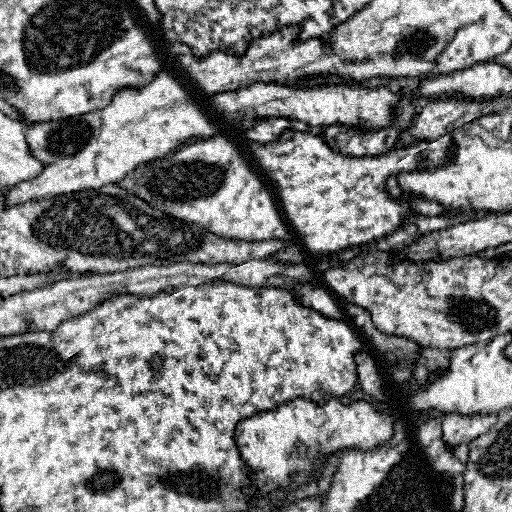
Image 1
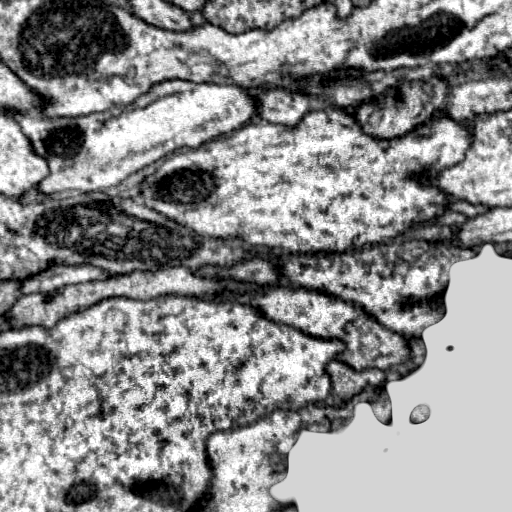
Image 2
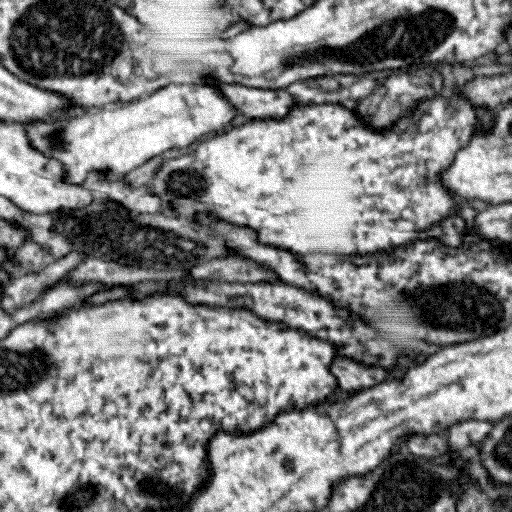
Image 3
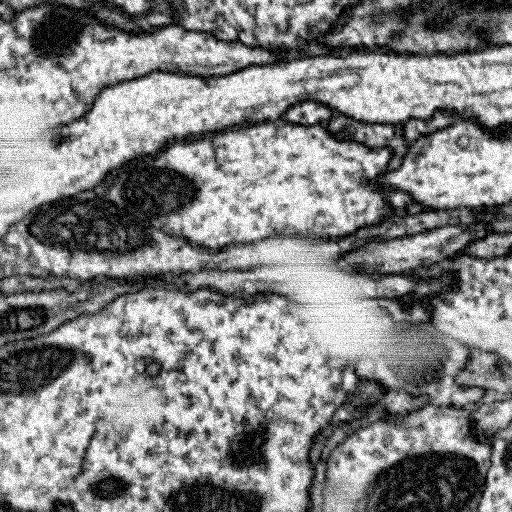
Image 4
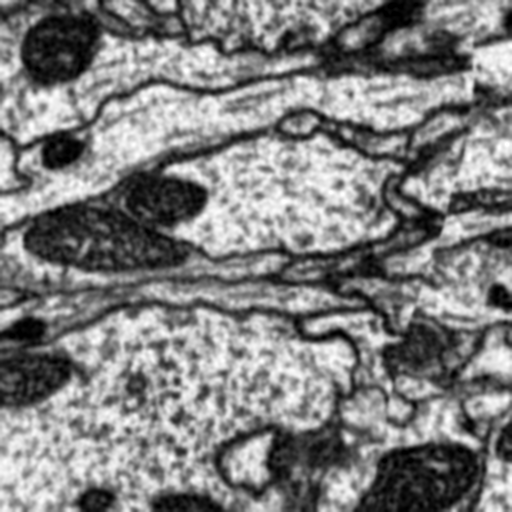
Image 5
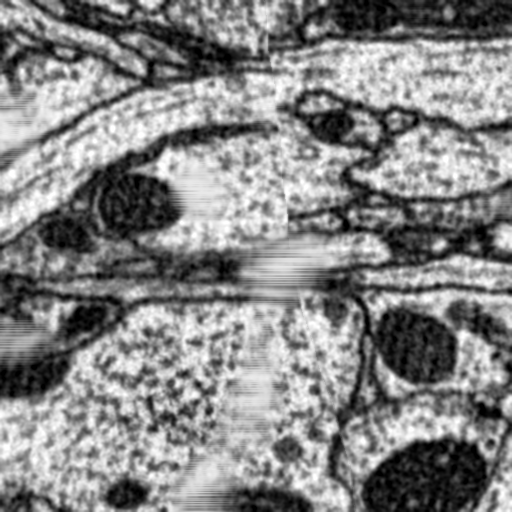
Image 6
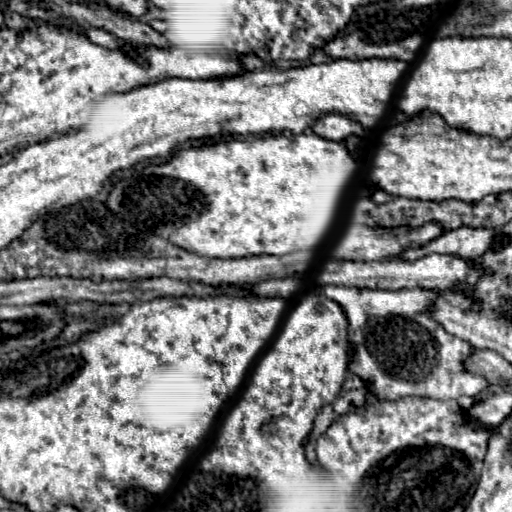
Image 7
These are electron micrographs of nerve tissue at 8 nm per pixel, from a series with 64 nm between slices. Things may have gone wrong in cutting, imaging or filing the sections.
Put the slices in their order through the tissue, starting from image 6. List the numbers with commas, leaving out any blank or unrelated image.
6, 7, 4, 5, 1, 2, 3

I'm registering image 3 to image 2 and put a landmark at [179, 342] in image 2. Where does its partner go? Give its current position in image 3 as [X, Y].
[188, 343]

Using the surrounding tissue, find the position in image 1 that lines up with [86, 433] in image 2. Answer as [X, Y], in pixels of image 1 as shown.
[101, 424]

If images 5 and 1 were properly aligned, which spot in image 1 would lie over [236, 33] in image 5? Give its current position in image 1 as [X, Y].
[205, 42]

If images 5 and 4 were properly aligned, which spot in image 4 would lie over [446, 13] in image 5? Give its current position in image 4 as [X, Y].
[448, 2]

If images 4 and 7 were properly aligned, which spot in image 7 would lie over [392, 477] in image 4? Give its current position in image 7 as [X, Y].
[380, 470]

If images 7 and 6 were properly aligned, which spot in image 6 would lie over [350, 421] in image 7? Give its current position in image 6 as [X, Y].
[362, 419]

